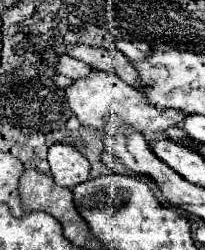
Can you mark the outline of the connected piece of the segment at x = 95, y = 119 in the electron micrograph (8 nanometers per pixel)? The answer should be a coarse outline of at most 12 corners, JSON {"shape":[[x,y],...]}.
{"shape":[[108,71],[74,81],[66,97],[80,125],[104,131],[110,113],[140,133],[180,127]]}

